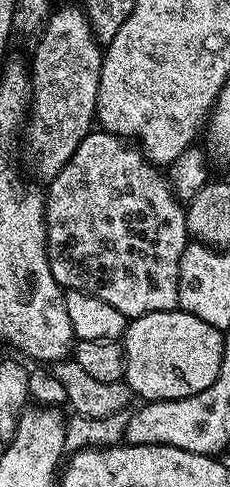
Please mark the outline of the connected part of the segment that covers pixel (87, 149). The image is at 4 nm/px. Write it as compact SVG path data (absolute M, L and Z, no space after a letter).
M102 128L87 134L85 140L77 144L77 152L69 156L65 168L61 168L61 172L57 172L57 176L50 179L45 190L45 197L47 200L47 255L53 272L53 280L57 280L57 284L62 286L64 291L76 290L93 296L97 300L105 300L105 304L113 304L113 308L117 308L117 312L121 312L129 320L140 318L141 315L149 312L173 310L178 307L179 265L189 241L187 215L180 199L176 198L174 190L171 189L168 175L160 167L152 164L138 145L119 137L118 134L108 134Z

